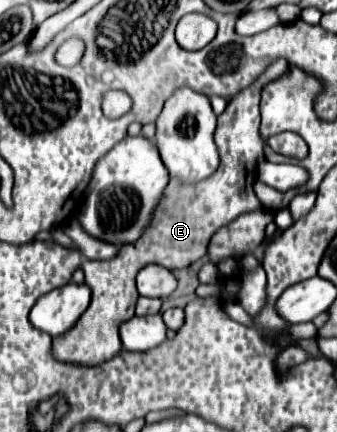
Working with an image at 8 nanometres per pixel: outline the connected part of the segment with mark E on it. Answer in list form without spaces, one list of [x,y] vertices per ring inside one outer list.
[[[276,59],[252,85],[244,87],[242,91],[238,91],[226,105],[226,111],[218,117],[218,127],[214,133],[218,151],[220,151],[220,167],[214,175],[210,175],[210,179],[204,179],[202,183],[196,183],[194,187],[178,187],[178,183],[174,183],[174,179],[170,179],[164,199],[158,205],[158,211],[154,213],[154,219],[150,223],[150,227],[146,229],[146,233],[142,235],[142,239],[138,239],[138,243],[130,243],[130,245],[122,245],[120,253],[110,259],[110,261],[82,261],[82,271],[86,275],[86,285],[92,289],[92,301],[88,311],[84,311],[84,315],[78,319],[78,323],[64,335],[54,337],[52,341],[52,355],[56,361],[60,363],[70,363],[70,365],[80,365],[80,367],[98,367],[106,361],[110,361],[112,357],[116,357],[122,351],[122,343],[118,337],[118,327],[134,317],[134,305],[136,305],[136,273],[150,265],[162,265],[166,269],[182,269],[188,267],[190,263],[198,261],[200,257],[206,255],[208,251],[208,243],[212,239],[212,235],[228,225],[230,221],[234,221],[238,215],[242,213],[250,213],[256,211],[258,207],[262,207],[258,203],[258,197],[254,195],[252,185],[256,183],[256,167],[258,167],[258,159],[264,157],[264,137],[260,135],[260,89],[264,87],[264,83],[278,79],[280,75],[284,75],[288,71],[288,61],[286,59]]]

